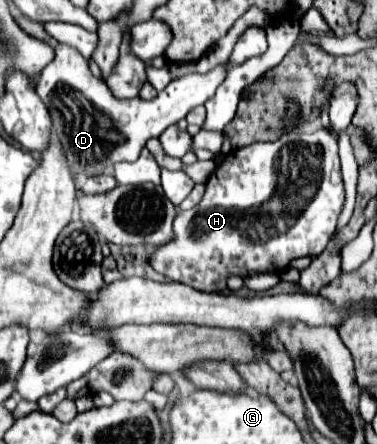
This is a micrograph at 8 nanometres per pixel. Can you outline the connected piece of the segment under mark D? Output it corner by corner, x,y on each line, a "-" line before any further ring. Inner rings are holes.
248,27
238,37
226,63
216,65
204,75
192,73
174,79
152,101
144,101
140,97
114,97
108,85
90,73
88,61
76,49
60,43
54,61
46,65
36,83
36,93
52,117
52,129
66,153
70,169
76,175
84,173
86,177
94,177
120,161
136,161
150,137
158,137
168,125
182,121
190,109
204,105
214,95
226,77
228,65
242,65
244,61
262,55
266,49
266,31
262,27

